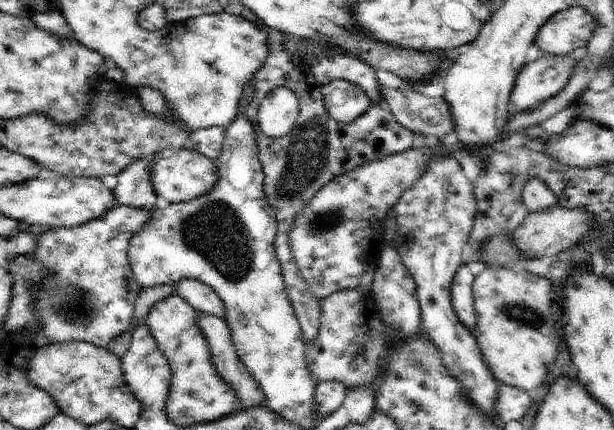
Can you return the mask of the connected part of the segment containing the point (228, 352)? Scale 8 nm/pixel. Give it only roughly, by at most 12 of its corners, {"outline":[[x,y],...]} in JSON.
{"outline":[[199,313],[215,370],[242,410],[265,395],[236,355],[226,321]]}

